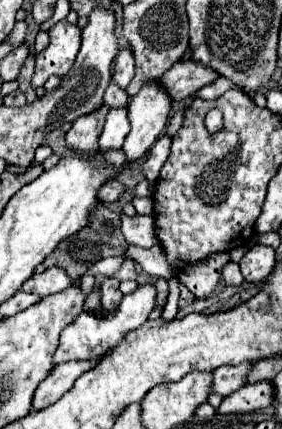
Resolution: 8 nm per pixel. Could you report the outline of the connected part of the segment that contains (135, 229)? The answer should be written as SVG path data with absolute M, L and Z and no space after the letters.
M119 212L119 218L121 218L121 232L129 246L153 248L157 244L153 216L139 216L139 214L127 216L125 212Z

